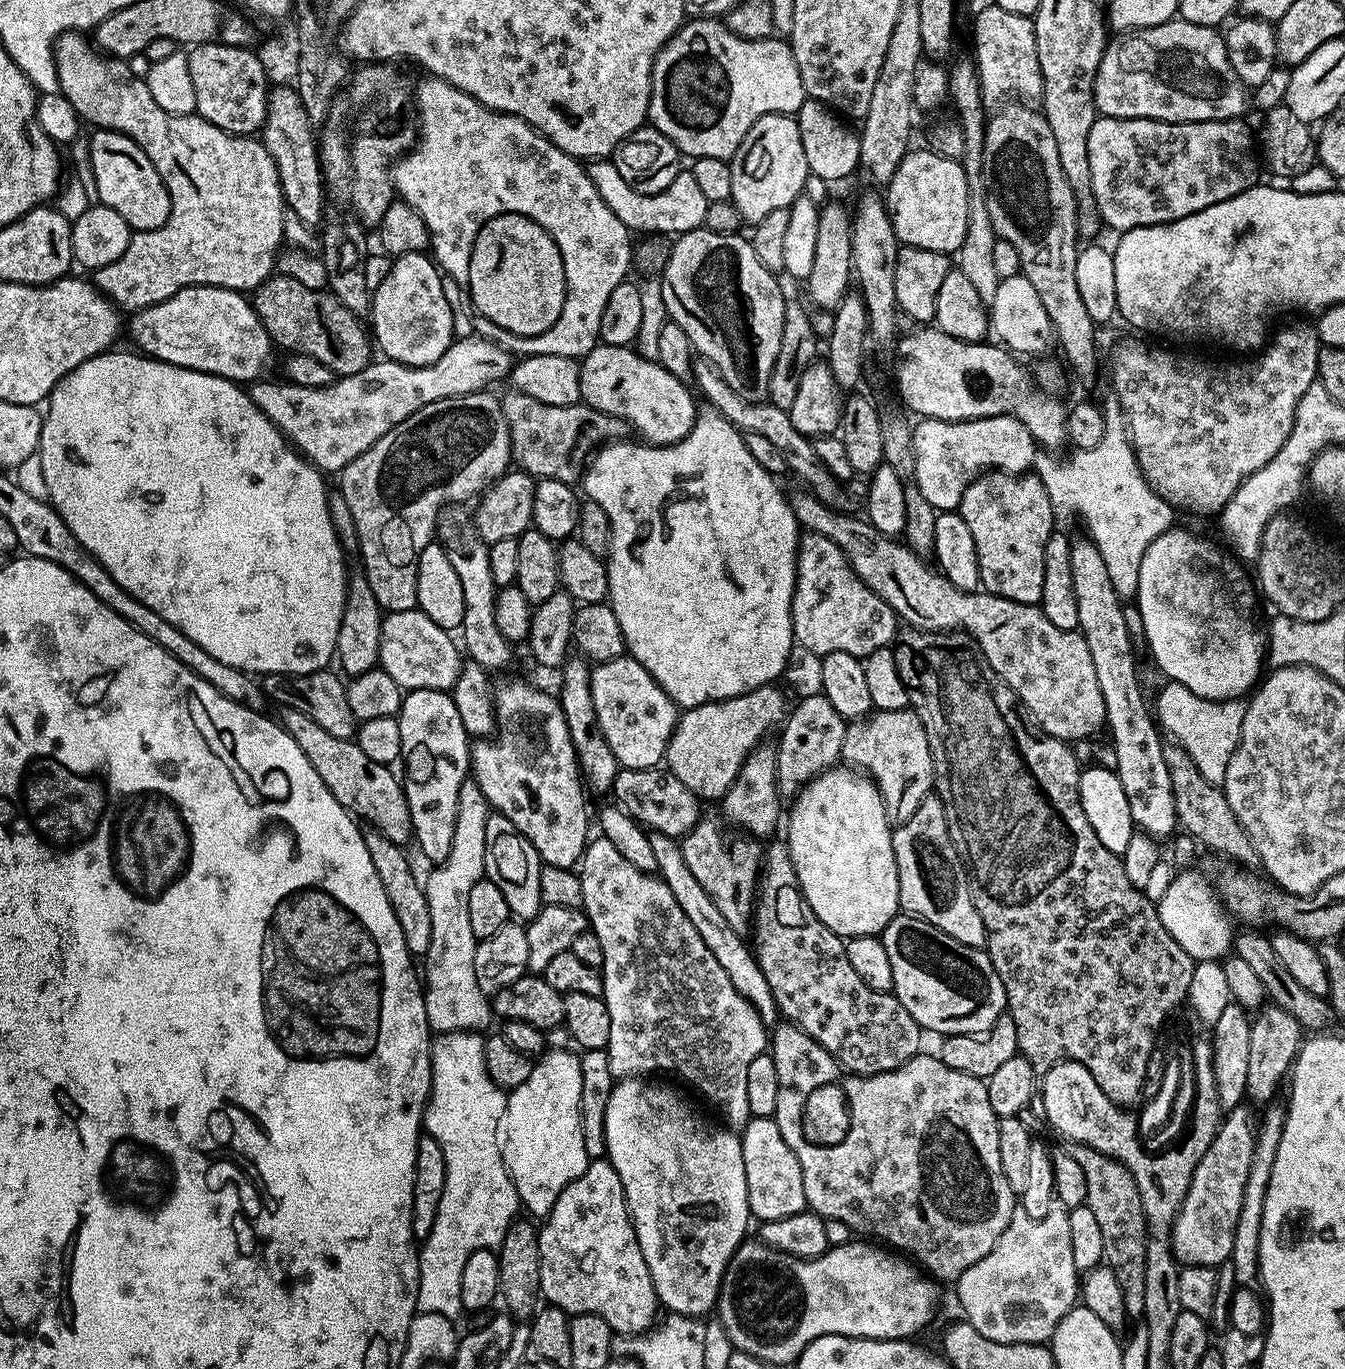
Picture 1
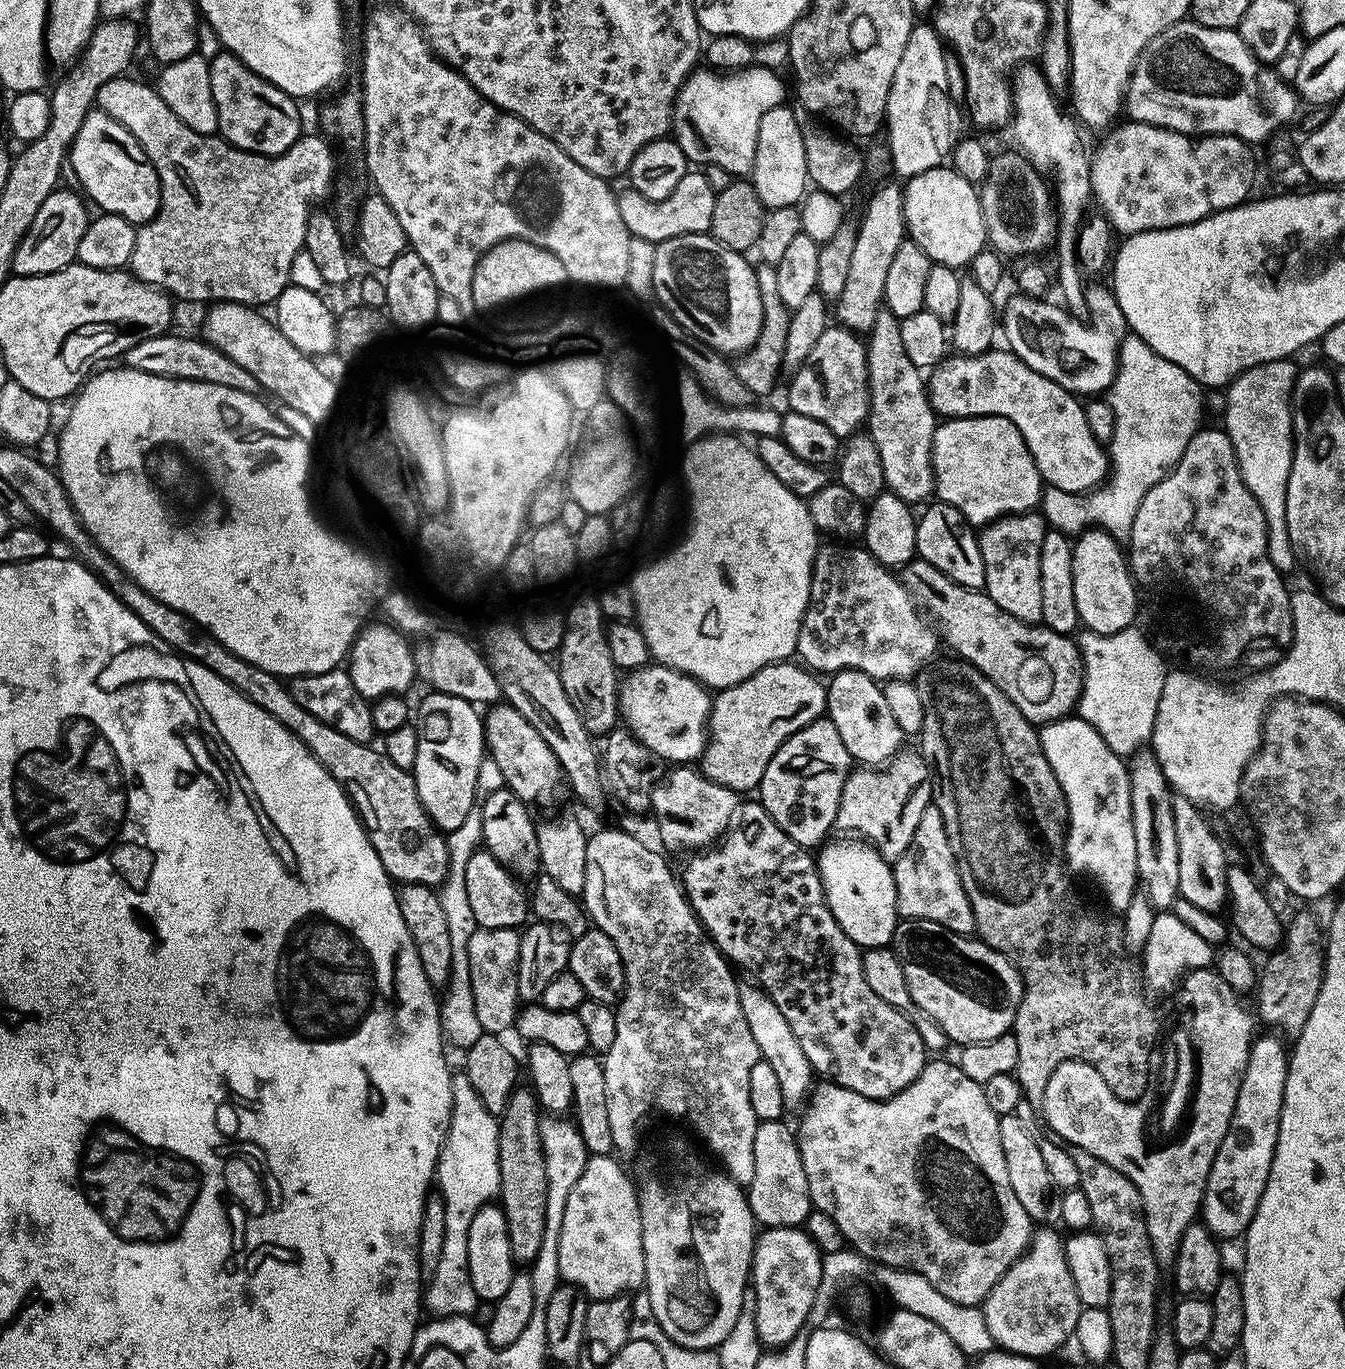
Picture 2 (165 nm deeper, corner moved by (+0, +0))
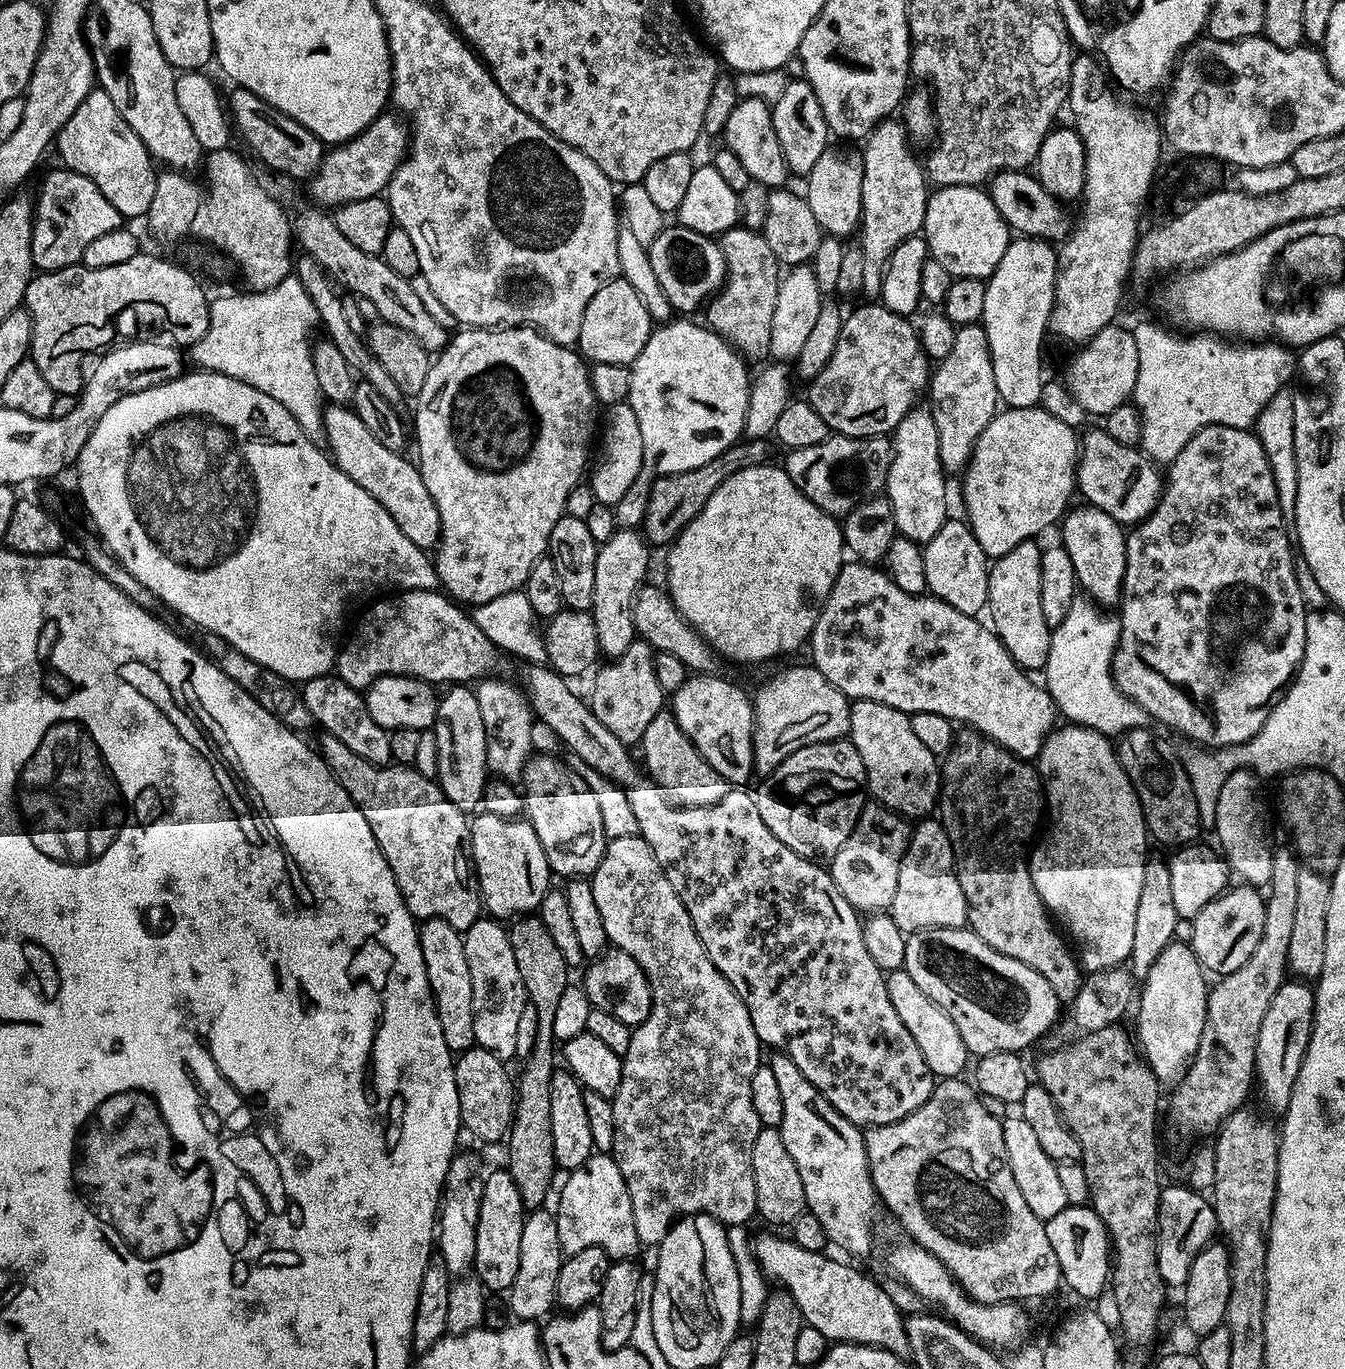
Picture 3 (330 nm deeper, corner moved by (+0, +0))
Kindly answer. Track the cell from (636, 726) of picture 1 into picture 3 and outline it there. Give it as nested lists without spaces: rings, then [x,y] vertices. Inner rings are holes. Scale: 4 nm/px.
[[[692,674],[678,691],[671,693],[670,710],[678,726],[682,726],[682,732],[686,734],[686,738],[694,742],[698,754],[702,754],[702,758],[706,758],[706,762],[710,762],[710,766],[714,766],[714,770],[718,770],[718,774],[722,774],[722,778],[726,778],[729,785],[747,785],[747,780],[754,776],[756,766],[752,741],[756,729],[756,713],[753,697],[749,693],[747,696],[738,685],[723,680],[720,674]]]

